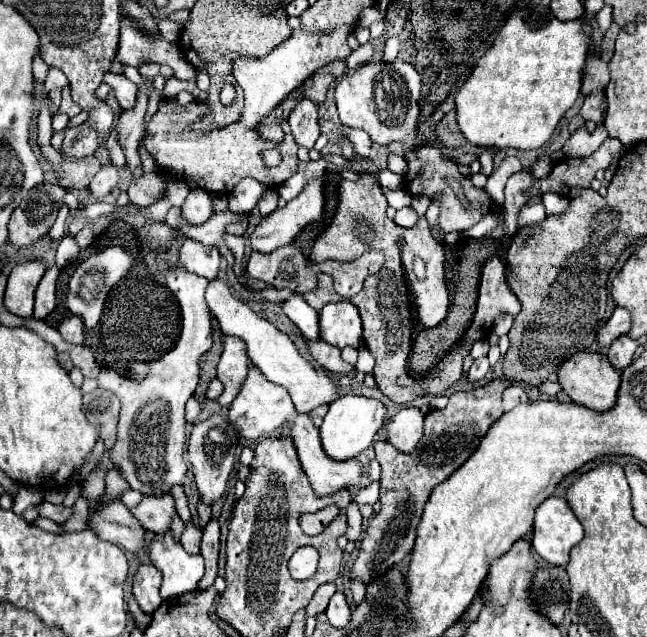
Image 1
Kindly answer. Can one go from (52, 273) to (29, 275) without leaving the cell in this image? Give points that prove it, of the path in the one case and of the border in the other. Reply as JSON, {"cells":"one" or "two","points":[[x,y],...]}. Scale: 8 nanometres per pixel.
{"cells":"two","points":[[33,316],[35,292],[47,269]]}

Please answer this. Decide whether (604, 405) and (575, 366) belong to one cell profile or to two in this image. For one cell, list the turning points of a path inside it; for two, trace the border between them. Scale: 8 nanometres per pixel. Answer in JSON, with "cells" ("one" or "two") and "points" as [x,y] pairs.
{"cells":"one","points":[[583,389]]}

